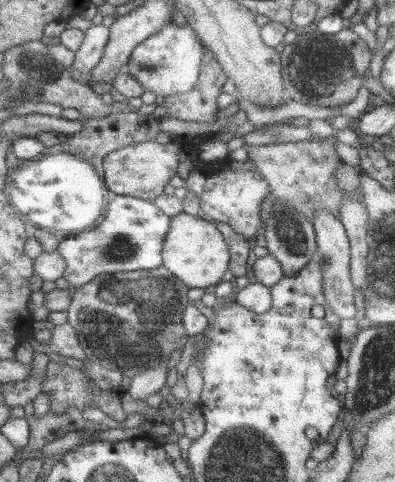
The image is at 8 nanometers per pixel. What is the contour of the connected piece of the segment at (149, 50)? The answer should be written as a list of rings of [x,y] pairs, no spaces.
[[[172,22],[164,26],[160,33],[148,36],[144,42],[135,46],[123,70],[134,75],[144,90],[166,98],[176,93],[187,93],[194,87],[202,71],[202,59],[204,45],[194,30],[188,24],[180,27]]]

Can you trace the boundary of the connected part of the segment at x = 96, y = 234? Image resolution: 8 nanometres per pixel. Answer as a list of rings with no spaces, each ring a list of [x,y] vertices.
[[[134,195],[111,196],[106,218],[96,228],[74,233],[61,242],[59,250],[68,262],[65,278],[78,289],[100,274],[162,267],[162,250],[168,230],[170,217],[153,201]]]

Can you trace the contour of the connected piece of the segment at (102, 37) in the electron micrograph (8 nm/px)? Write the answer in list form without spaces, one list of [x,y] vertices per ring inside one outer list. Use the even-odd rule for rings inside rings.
[[[98,24],[98,26],[92,25],[88,28],[84,33],[84,42],[75,52],[74,68],[85,74],[90,72],[100,62],[109,38],[108,26]]]

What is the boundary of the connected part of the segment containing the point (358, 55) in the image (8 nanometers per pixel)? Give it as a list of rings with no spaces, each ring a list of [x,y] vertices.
[[[343,29],[340,33],[330,36],[319,32],[300,34],[291,44],[285,45],[285,49],[281,53],[282,82],[285,92],[288,94],[288,100],[328,106],[333,109],[350,103],[363,85],[362,80],[365,78],[364,74],[370,70],[372,58],[372,51],[366,41],[350,29]]]

